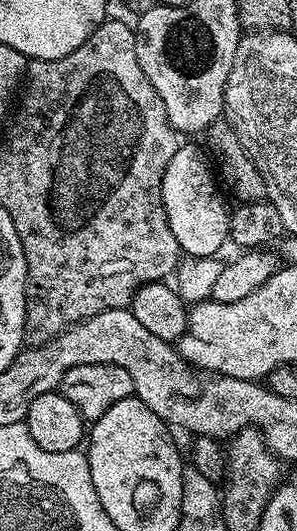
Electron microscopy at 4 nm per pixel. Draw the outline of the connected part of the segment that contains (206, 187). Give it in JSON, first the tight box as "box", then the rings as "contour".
{"box":[161,142,231,259],"contour":[[[184,142],[177,153],[173,153],[173,161],[169,161],[161,181],[161,197],[169,229],[173,229],[173,237],[177,237],[180,252],[193,259],[210,259],[220,254],[218,251],[222,249],[223,242],[228,242],[231,217],[228,200],[217,182],[208,152],[191,143],[194,142]]]}

